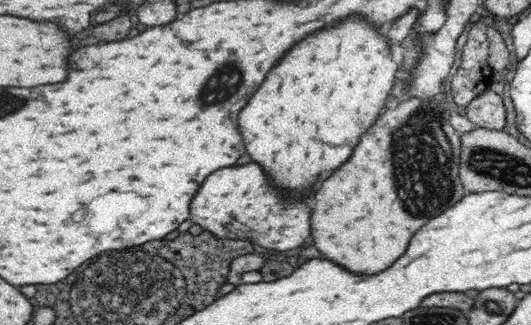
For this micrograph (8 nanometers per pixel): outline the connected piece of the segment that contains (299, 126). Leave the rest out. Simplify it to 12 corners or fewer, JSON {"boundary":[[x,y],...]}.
{"boundary":[[349,16],[303,38],[239,112],[273,187],[352,155],[396,79]]}

